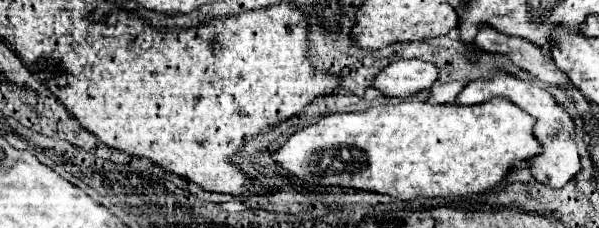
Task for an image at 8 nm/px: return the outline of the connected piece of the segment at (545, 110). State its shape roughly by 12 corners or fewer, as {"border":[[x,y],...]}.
{"border":[[495,69],[457,103],[497,95],[537,117],[533,177],[563,187],[581,169],[575,123],[535,81]]}

